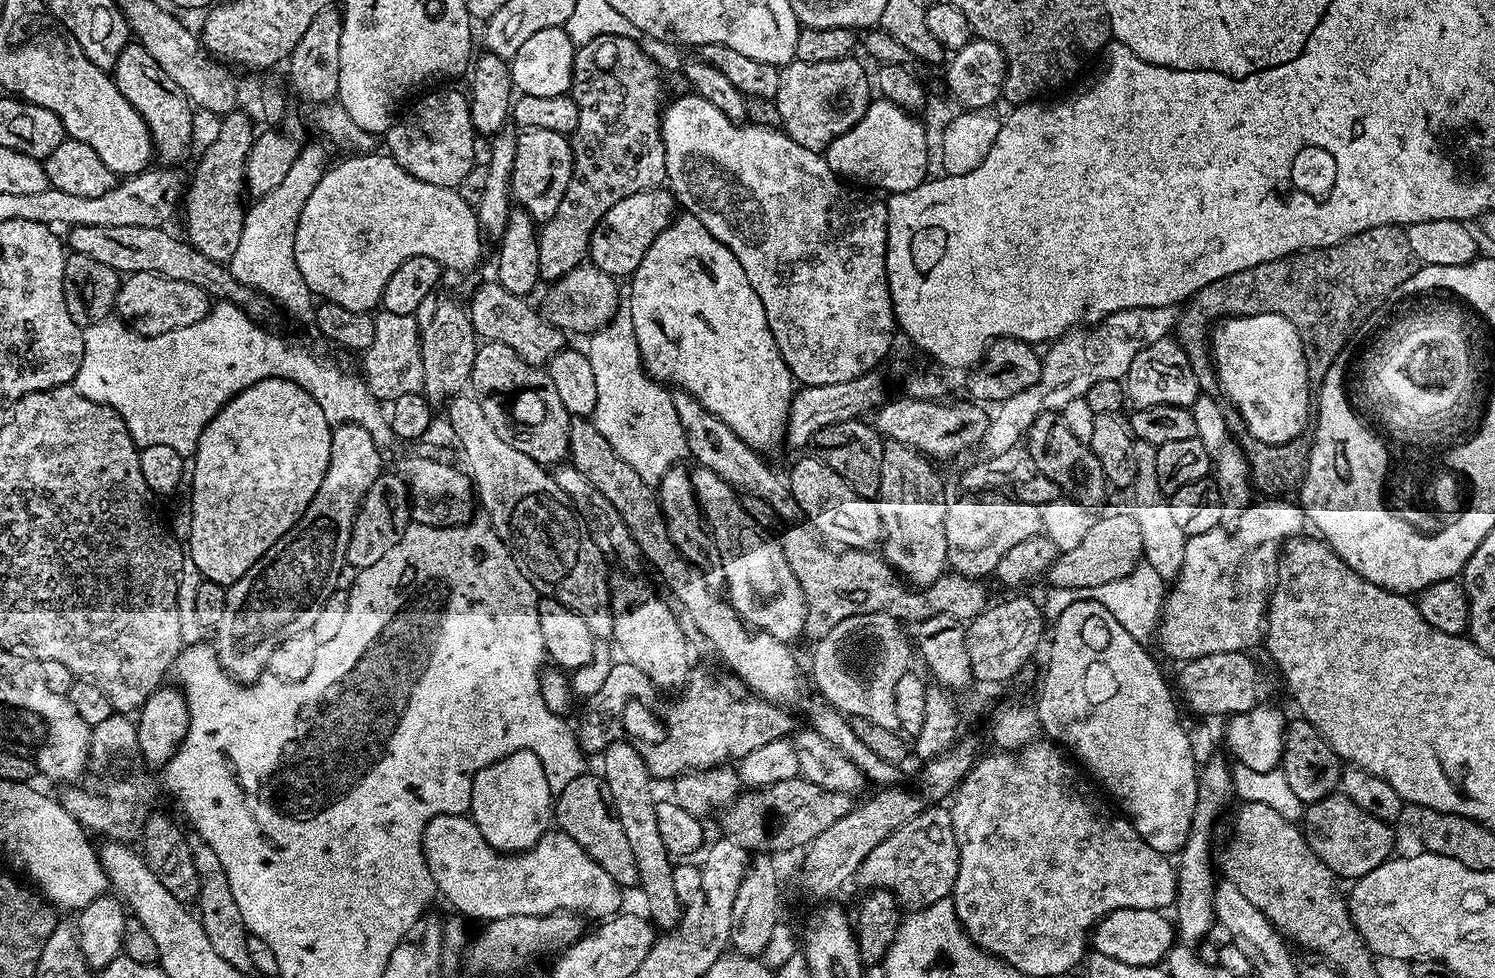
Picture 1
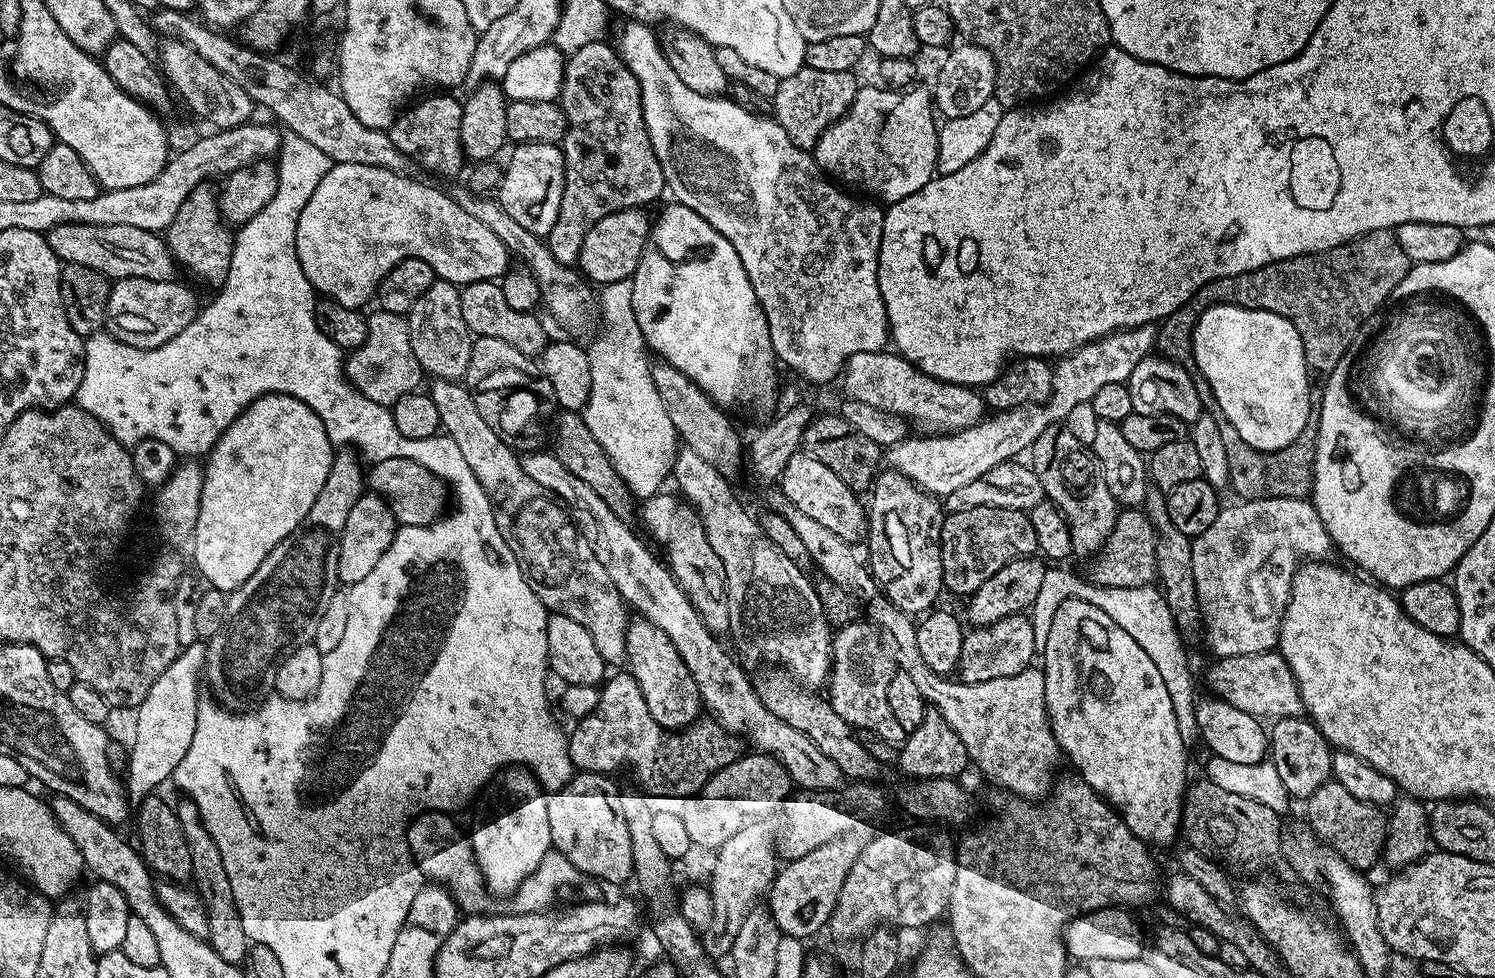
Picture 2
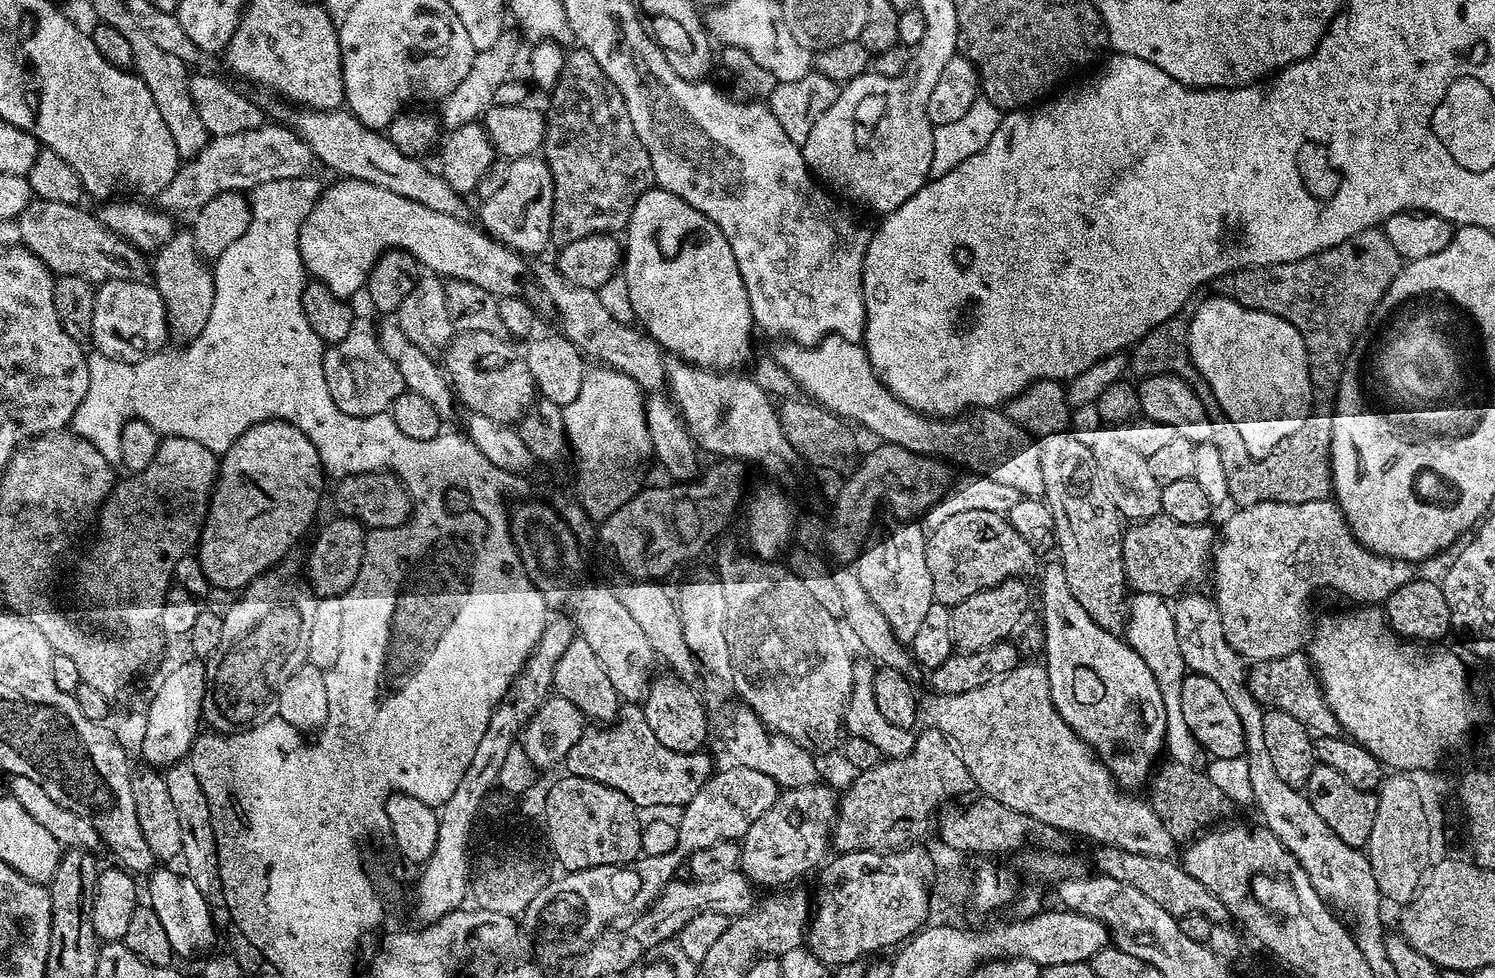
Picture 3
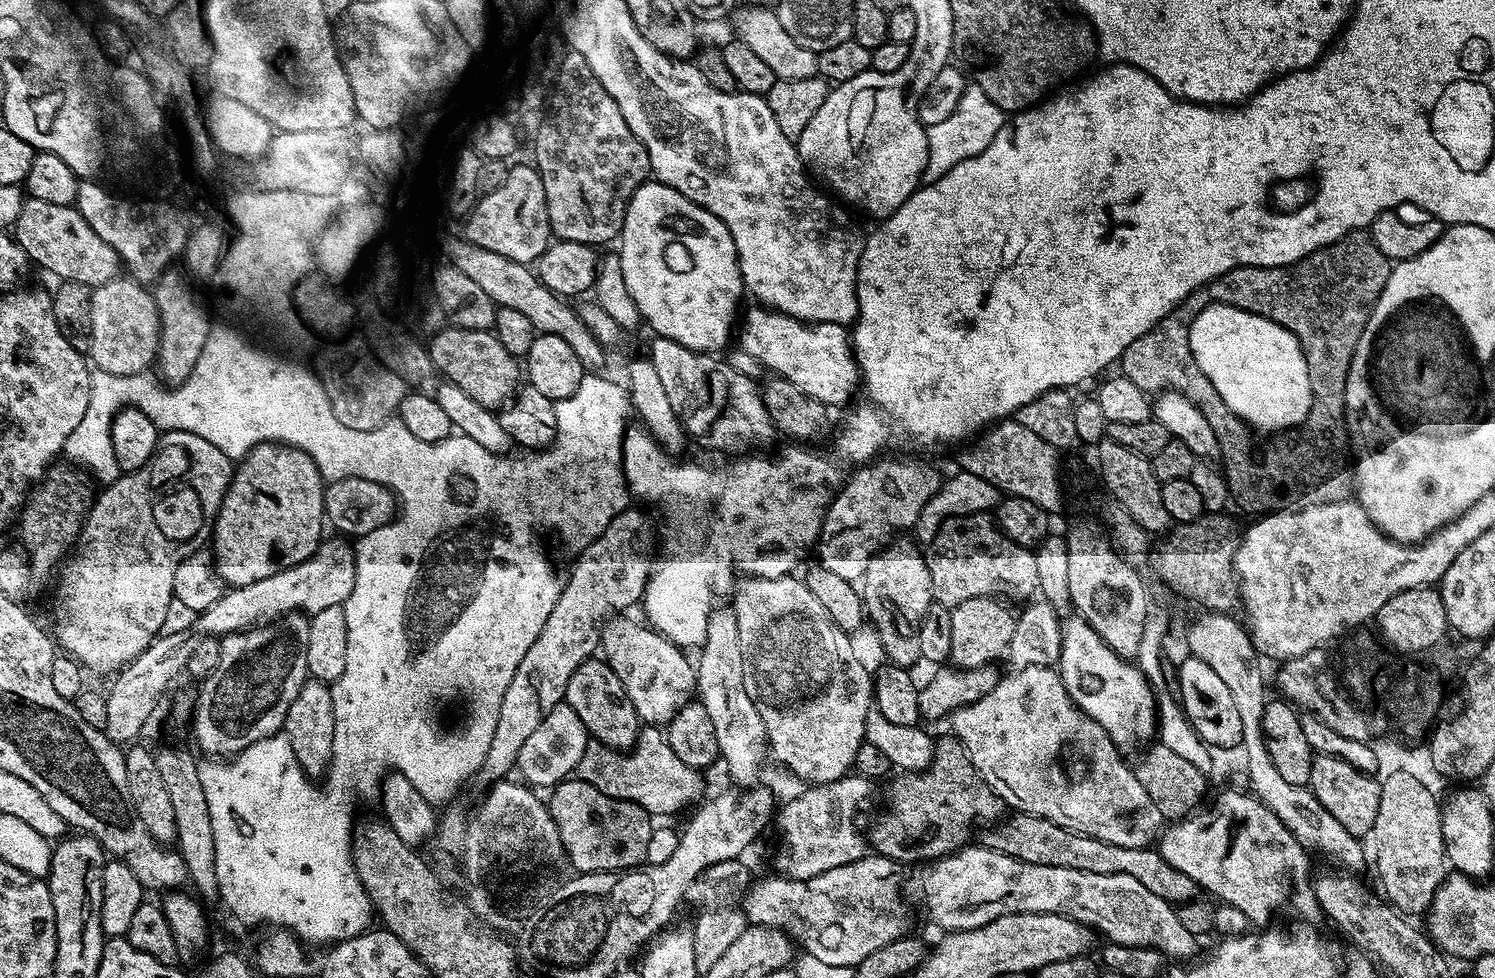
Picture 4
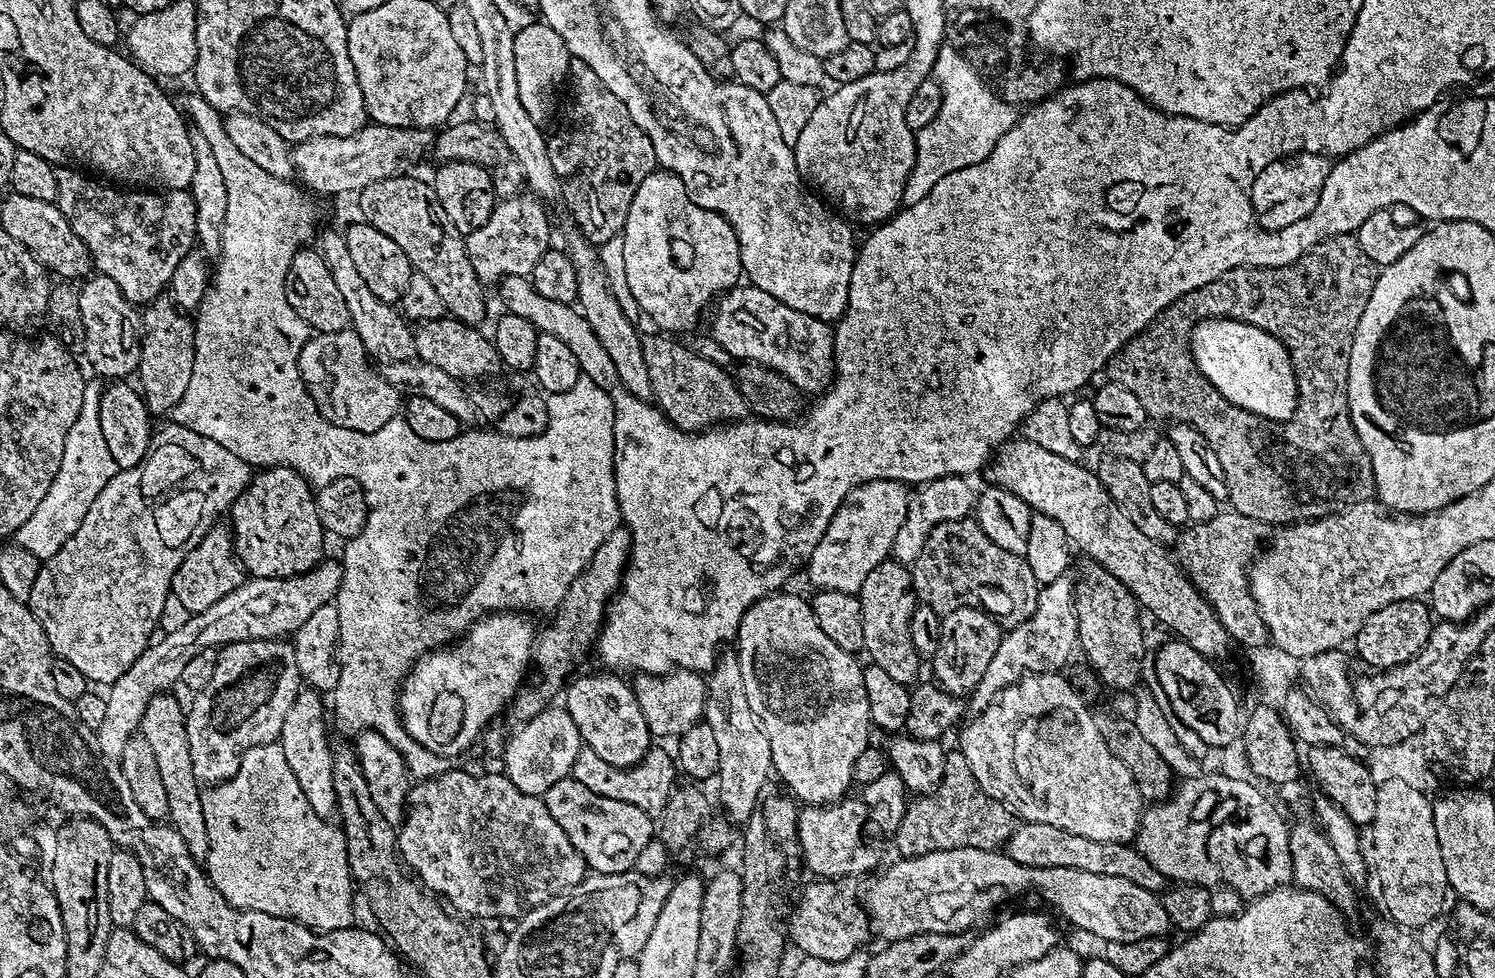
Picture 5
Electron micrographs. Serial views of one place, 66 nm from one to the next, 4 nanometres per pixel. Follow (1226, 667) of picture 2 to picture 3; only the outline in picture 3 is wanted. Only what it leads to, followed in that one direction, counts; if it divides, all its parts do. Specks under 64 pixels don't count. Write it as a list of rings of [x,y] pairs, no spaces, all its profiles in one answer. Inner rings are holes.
[[[1303,651],[1291,652],[1289,656],[1283,656],[1282,658],[1261,660],[1253,663],[1250,668],[1250,687],[1254,699],[1265,709],[1279,710],[1298,718],[1298,722],[1302,722],[1302,726],[1306,726],[1309,732],[1316,736],[1341,735],[1340,723],[1334,718],[1334,714],[1330,710],[1323,692],[1320,690],[1320,682],[1316,679],[1316,670],[1312,667],[1311,660],[1308,659]]]

